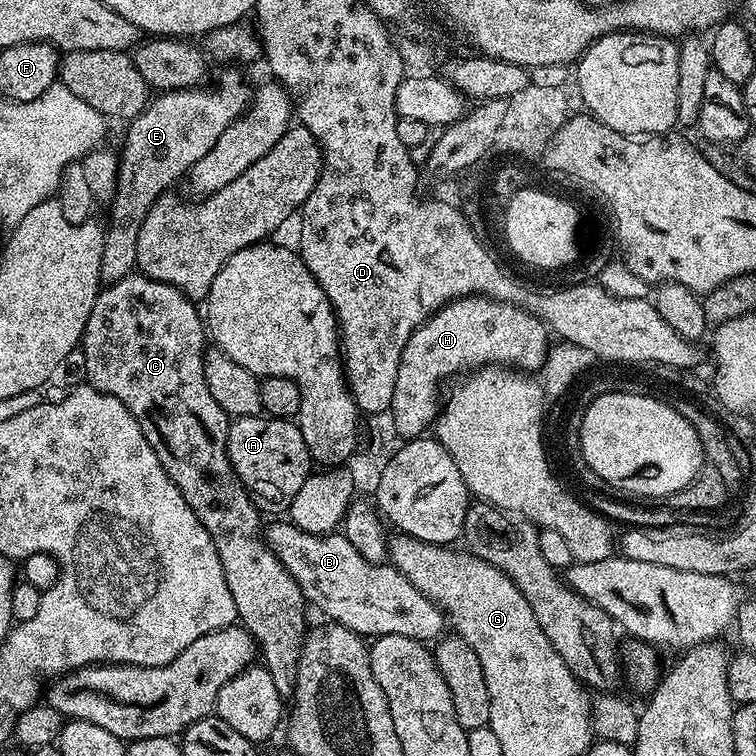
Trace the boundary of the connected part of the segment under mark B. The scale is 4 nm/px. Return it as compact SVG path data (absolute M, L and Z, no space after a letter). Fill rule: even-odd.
M285 522L272 524L269 528L267 525L266 539L272 547L272 553L283 562L284 568L290 570L290 574L298 582L307 603L311 607L313 604L318 611L325 612L328 615L325 617L331 623L346 626L365 638L402 634L406 638L435 642L445 635L446 617L438 605L430 602L430 598L426 598L426 594L422 594L422 590L412 585L391 563L366 562L366 558L362 558L362 554L354 550L354 545L343 534L308 533L294 523Z

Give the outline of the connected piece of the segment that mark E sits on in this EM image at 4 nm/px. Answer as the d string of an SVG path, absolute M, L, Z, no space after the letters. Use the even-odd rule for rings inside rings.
M224 70L216 88L197 86L179 88L177 92L159 93L142 114L138 114L127 125L124 149L118 152L116 170L116 193L112 196L108 212L108 224L104 233L102 250L101 285L107 286L137 271L138 230L160 196L169 191L175 180L183 181L188 171L204 157L222 138L228 126L248 108L254 95L244 81L243 71Z

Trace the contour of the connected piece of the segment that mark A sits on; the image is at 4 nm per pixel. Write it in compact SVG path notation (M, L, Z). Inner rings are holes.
M267 414L238 416L229 423L228 457L248 497L265 513L288 510L314 464L299 423Z

